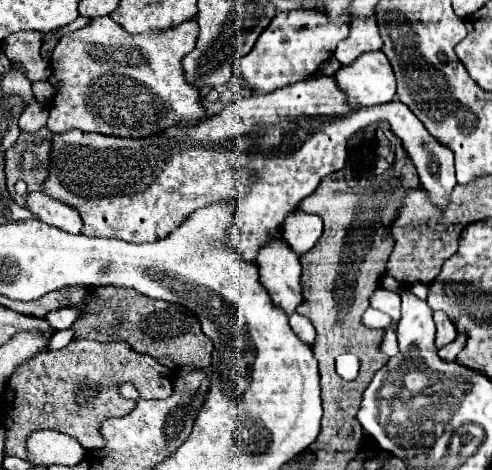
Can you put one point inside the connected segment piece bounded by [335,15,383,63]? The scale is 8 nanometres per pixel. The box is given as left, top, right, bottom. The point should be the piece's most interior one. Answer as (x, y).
(363, 36)

